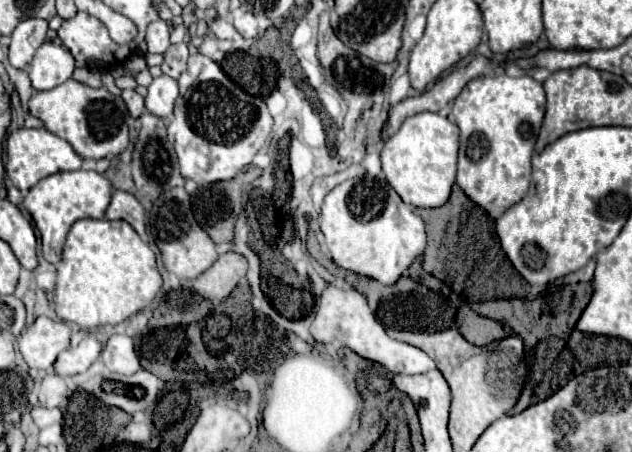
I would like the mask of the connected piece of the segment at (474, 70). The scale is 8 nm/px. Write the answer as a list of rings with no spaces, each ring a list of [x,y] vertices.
[[[475,55],[475,59],[467,67],[451,71],[447,77],[439,79],[427,91],[423,91],[415,97],[403,99],[401,103],[391,107],[391,111],[389,111],[389,119],[385,123],[385,137],[391,137],[409,115],[417,115],[417,113],[423,113],[423,111],[445,109],[459,95],[459,89],[463,89],[463,85],[467,81],[471,81],[479,75],[485,75],[491,69],[493,69],[493,63],[487,57]]]

